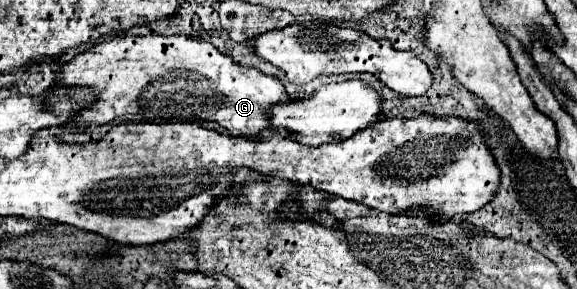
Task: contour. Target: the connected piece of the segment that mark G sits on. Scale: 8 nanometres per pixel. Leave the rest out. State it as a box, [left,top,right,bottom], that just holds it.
[54,35,292,139]

